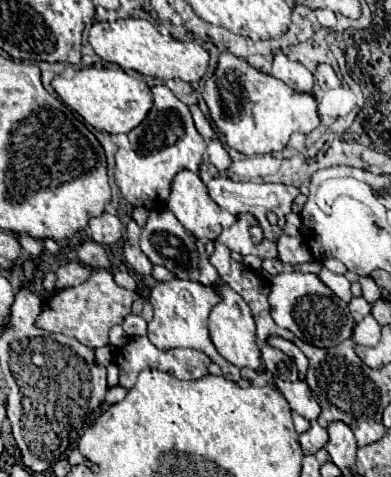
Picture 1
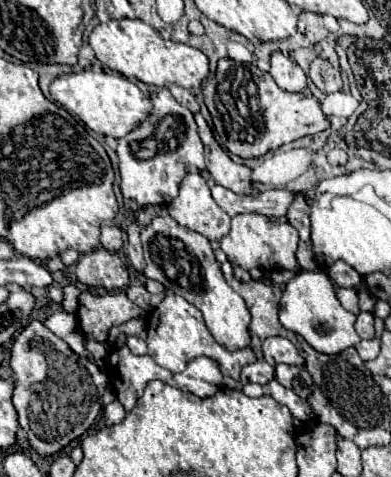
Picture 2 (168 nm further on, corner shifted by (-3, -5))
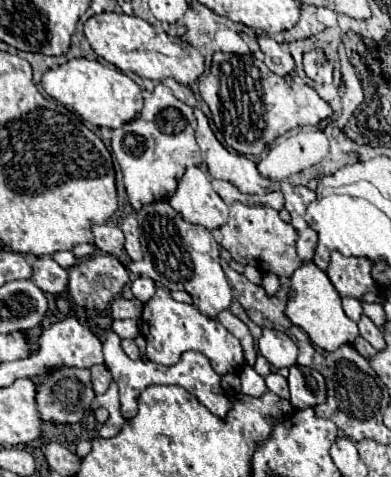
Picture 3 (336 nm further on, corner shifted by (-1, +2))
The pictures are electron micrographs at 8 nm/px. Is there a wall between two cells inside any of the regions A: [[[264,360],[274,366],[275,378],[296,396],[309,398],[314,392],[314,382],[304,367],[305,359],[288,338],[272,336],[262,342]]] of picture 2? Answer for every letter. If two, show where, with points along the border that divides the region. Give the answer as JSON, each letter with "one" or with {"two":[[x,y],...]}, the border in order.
{"A":{"two":[[274,366],[279,362],[303,366]]}}

